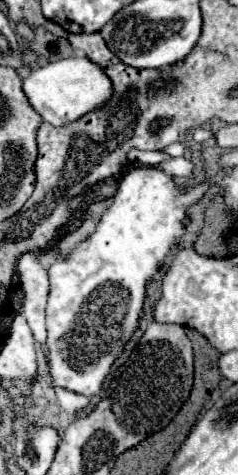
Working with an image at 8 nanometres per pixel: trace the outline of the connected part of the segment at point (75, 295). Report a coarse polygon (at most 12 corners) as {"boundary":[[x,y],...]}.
{"boundary":[[123,175],[95,233],[51,265],[53,385],[87,397],[137,329],[183,233],[182,194]]}

